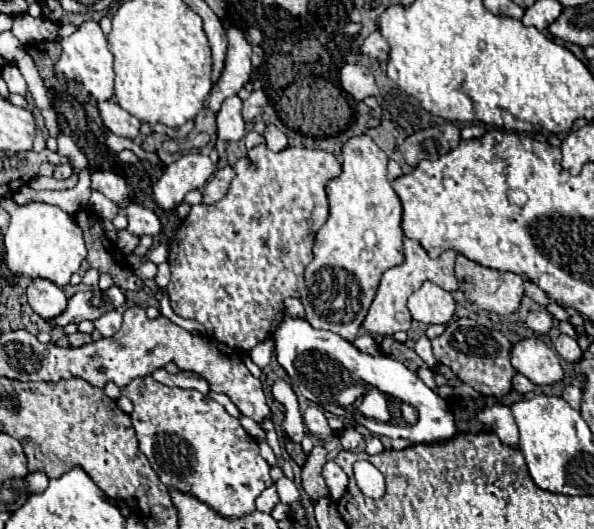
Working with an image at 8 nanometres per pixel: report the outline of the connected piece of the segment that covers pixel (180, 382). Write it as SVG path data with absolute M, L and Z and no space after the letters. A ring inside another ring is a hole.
M158 369L156 373L152 373L152 377L154 377L156 381L160 381L160 383L168 385L168 387L196 389L196 391L200 391L200 393L204 393L204 395L210 391L206 379L198 377L196 373L188 373L188 371L180 371L180 373L176 373L176 375L170 375L170 373L166 373L164 369Z

